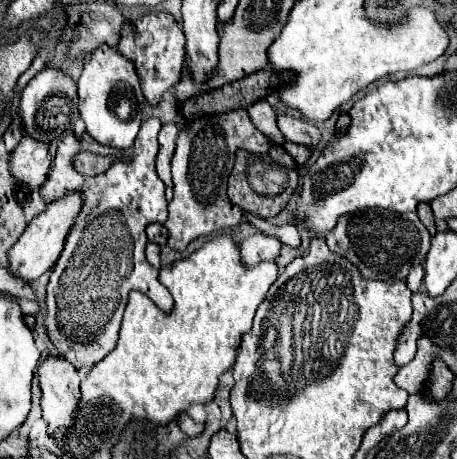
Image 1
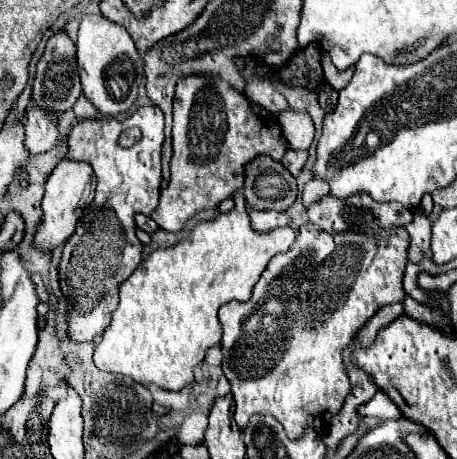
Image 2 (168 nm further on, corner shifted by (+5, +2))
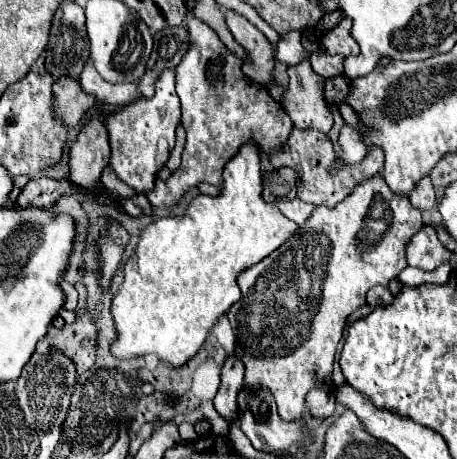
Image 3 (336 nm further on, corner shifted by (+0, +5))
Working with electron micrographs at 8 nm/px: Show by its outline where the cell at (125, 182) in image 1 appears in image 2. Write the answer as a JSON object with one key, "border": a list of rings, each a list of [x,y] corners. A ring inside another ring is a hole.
{"border":[[[157,106],[139,108],[127,120],[81,120],[67,138],[65,158],[87,162],[97,176],[97,194],[77,222],[59,262],[59,286],[69,302],[67,336],[75,344],[93,342],[107,330],[111,314],[119,304],[121,282],[125,282],[139,266],[139,260],[143,260],[143,244],[135,236],[135,214],[143,212],[151,216],[159,204],[161,144],[163,112]],[[131,126],[141,130],[141,140],[131,148],[119,148],[119,134]]]}

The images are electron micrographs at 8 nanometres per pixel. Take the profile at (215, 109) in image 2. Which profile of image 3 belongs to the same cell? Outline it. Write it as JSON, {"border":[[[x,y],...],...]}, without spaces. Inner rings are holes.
{"border":[[[192,13],[186,15],[186,29],[190,37],[190,51],[176,67],[176,93],[182,103],[182,127],[186,129],[186,147],[182,151],[182,165],[170,179],[156,179],[154,189],[146,195],[156,207],[170,207],[186,189],[206,181],[222,185],[222,169],[230,157],[248,141],[256,139],[262,153],[280,149],[292,131],[292,119],[266,91],[242,73],[242,61],[230,53],[218,35]]]}

